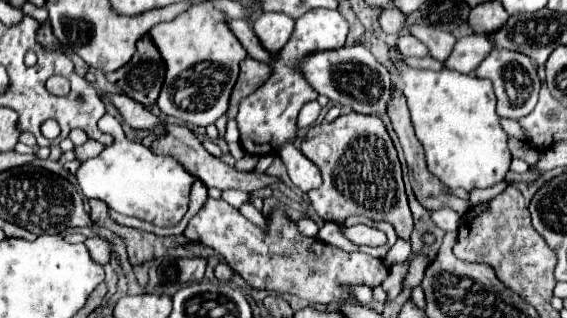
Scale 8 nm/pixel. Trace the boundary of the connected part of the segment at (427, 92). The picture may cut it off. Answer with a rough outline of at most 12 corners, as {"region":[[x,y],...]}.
{"region":[[402,68],[428,170],[448,188],[508,174],[490,80]]}

